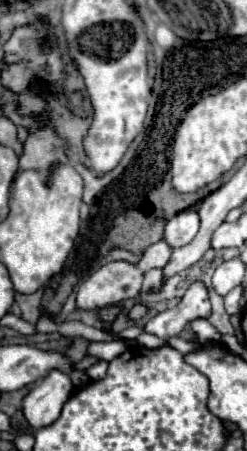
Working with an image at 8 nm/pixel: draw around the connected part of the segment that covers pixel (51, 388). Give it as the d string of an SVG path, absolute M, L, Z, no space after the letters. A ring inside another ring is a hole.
M52 370L46 378L36 382L36 386L24 398L24 416L28 424L36 430L50 426L60 416L72 392L74 386L70 378L60 370Z

